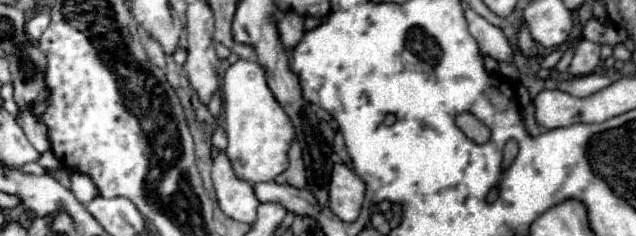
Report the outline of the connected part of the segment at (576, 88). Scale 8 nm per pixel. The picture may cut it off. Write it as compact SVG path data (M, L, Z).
M591 73L591 75L585 75L585 77L571 79L571 81L547 79L545 81L545 87L547 89L561 89L561 91L565 91L569 95L575 95L575 97L589 97L591 93L597 93L599 89L607 87L609 83L611 83L609 77L599 75L599 73Z

